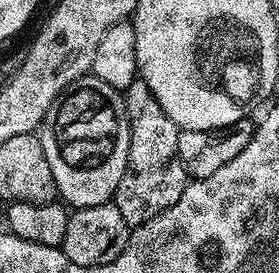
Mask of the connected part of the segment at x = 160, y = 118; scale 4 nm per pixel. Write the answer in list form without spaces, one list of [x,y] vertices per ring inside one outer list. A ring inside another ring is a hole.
[[[135,79],[124,91],[126,114],[130,120],[130,142],[128,143],[128,163],[124,175],[114,192],[112,203],[120,207],[124,223],[130,226],[148,223],[160,215],[184,191],[188,184],[186,169],[178,158],[178,125],[164,115],[164,107],[152,95],[152,87],[141,79]]]

